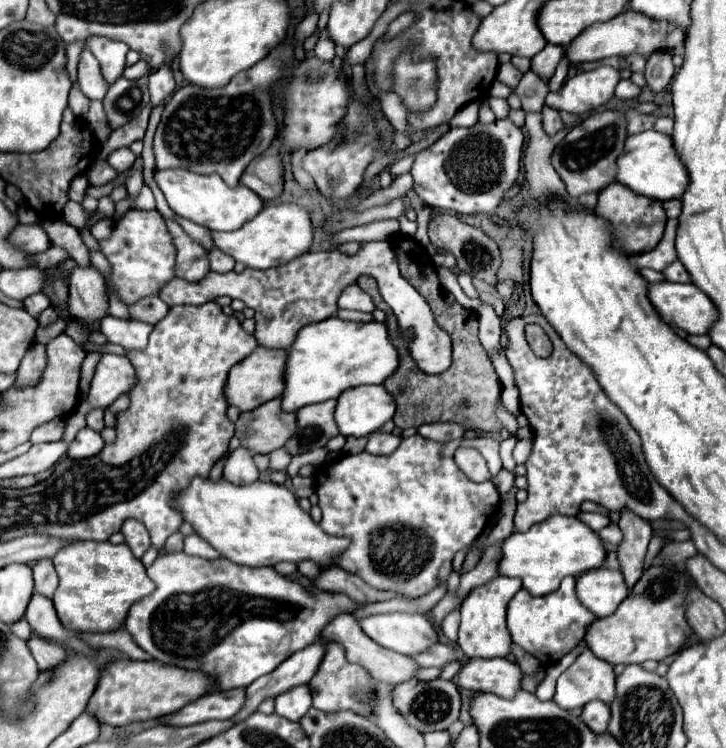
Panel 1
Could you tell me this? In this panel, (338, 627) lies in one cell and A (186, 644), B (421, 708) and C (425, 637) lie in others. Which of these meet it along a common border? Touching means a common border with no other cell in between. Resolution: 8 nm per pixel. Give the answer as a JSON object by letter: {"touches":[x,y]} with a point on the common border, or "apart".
{"A":{"touches":[332,620]},"B":{"touches":[402,682]},"C":{"touches":[379,643]}}

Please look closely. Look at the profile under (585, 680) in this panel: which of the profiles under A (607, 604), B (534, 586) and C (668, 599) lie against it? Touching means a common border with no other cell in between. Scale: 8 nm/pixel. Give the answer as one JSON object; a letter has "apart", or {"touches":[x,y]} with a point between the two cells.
{"A":"apart","B":"apart","C":{"touches":[599,657]}}

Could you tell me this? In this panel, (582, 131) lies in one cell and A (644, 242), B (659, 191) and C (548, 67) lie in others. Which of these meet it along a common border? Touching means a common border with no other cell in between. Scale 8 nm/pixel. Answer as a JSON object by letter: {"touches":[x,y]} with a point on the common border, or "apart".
{"A":{"touches":[606,186]},"B":{"touches":[619,158]},"C":"apart"}

